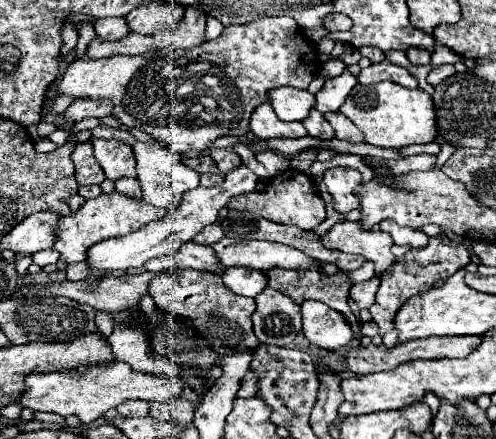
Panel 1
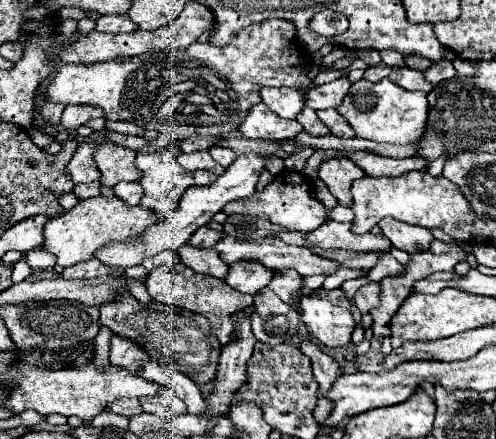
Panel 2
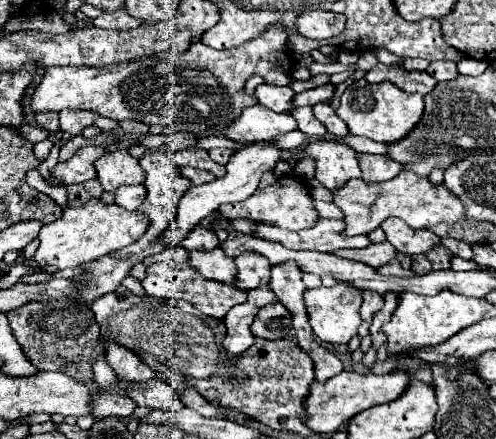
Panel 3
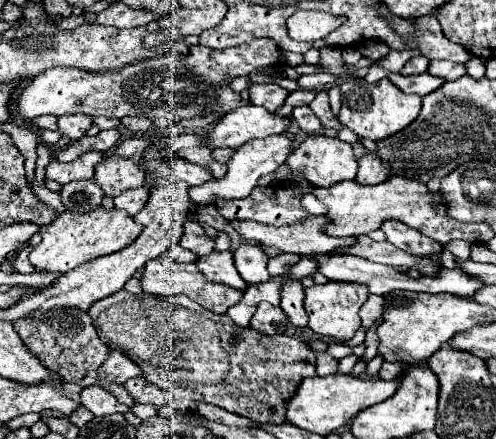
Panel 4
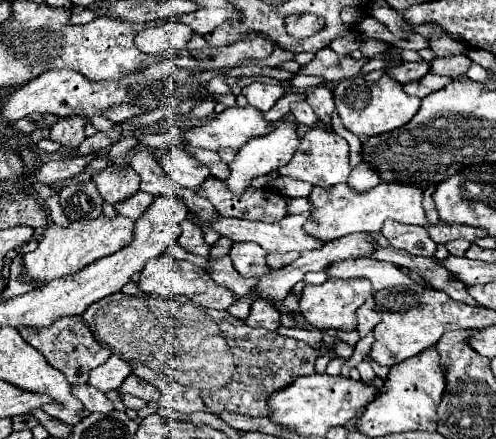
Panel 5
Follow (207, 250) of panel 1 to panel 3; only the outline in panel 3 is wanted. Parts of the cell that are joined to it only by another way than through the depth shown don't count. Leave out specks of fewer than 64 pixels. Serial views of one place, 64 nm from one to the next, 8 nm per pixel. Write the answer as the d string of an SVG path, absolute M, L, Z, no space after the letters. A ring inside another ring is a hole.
M218 246L212 252L190 252L190 264L208 280L218 280L224 284L234 284L236 286L236 266L230 256L224 256L224 250Z

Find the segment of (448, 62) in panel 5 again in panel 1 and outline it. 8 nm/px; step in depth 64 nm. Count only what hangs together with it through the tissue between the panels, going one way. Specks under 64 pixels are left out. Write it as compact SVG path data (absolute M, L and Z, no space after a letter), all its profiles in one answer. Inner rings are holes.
M442 64L442 66L436 66L436 68L432 68L432 72L428 74L428 84L432 84L432 86L436 86L436 84L440 84L442 80L446 80L450 74L454 74L456 70L454 70L454 66L452 64Z

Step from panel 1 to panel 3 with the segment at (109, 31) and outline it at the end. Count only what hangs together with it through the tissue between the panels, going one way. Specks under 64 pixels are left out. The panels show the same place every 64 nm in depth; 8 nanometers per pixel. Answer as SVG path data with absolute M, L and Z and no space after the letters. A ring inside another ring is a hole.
M118 8L116 12L102 12L98 18L92 20L92 24L98 28L108 28L108 30L132 30L144 22L136 20L134 16L128 16L126 8Z

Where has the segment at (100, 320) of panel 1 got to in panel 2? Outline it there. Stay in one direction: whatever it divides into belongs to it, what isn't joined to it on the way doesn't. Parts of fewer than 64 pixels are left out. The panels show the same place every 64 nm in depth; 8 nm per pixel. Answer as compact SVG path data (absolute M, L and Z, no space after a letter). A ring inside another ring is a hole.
M100 326L100 332L94 340L94 364L98 368L108 368L110 360L108 360L108 348L110 348L110 336L112 332L108 332L108 328Z

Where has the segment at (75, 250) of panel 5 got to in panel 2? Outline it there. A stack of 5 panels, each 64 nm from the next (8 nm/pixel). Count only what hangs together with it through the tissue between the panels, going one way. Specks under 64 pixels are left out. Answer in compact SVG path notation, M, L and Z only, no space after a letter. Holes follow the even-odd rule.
M96 196L78 202L72 210L66 214L46 222L44 226L44 244L42 250L56 256L56 264L62 268L74 266L78 262L92 260L96 250L104 248L106 244L112 244L116 240L130 240L132 236L140 236L144 228L152 226L156 222L156 214L142 208L142 206L126 206L116 196Z

